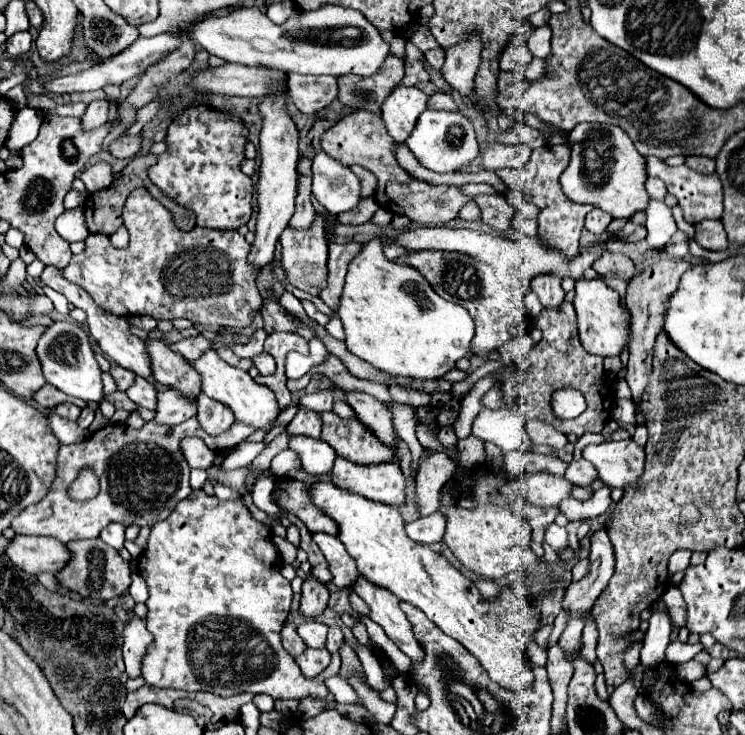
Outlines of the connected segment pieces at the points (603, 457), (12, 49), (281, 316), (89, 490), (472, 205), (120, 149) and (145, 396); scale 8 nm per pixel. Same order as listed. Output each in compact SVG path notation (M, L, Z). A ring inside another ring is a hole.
M634 440L590 444L584 448L584 458L594 464L604 484L622 490L640 482L646 460L644 448L636 446Z
M16 32L14 36L8 38L6 49L10 56L24 56L30 50L30 42L32 42L30 32Z
M272 298L266 306L262 306L262 318L264 318L264 328L266 328L268 334L270 334L270 332L296 332L296 334L304 336L306 340L314 338L314 332L312 332L308 326L292 320L292 318L280 308L278 300L274 300L274 298Z
M84 470L80 472L80 476L72 482L70 486L70 494L74 500L88 500L88 498L94 498L98 494L98 478L94 476L94 472L90 470Z
M470 200L468 204L464 204L462 210L460 210L460 218L464 218L464 220L478 220L480 218L478 204L474 200Z
M124 132L118 140L114 140L114 142L110 144L110 152L112 152L112 156L116 156L116 158L134 158L134 156L142 150L142 144L144 144L142 134L130 136L130 134Z
M138 376L136 382L132 384L132 388L128 388L128 398L142 408L154 410L156 408L156 386L152 382L148 382L146 378Z

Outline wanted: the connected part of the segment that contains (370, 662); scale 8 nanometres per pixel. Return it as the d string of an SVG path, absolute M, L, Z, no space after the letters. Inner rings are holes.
M358 646L358 648L356 648L356 654L358 654L360 662L362 662L362 670L364 670L364 674L366 674L368 684L370 684L376 692L382 692L382 690L390 688L390 682L386 680L384 670L382 670L378 658L374 658L374 654L370 652L370 648Z

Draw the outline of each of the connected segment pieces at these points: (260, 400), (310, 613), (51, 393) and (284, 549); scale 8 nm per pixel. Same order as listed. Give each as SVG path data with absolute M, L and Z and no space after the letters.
M208 350L204 356L200 356L194 362L194 368L202 376L202 392L208 398L218 400L224 406L228 406L232 410L236 422L242 422L246 426L252 426L254 430L264 430L264 432L274 428L274 422L276 422L276 418L280 414L280 406L278 406L278 400L276 400L274 392L268 386L262 386L262 384L258 386L250 378L248 372L226 364L224 360L218 358L218 354L214 350Z
M306 578L302 584L302 600L300 600L300 614L306 618L316 618L326 610L330 592L318 580Z
M50 384L42 386L42 388L34 394L34 398L32 398L32 400L34 400L36 404L44 406L44 408L56 408L58 404L64 404L64 402L72 402L72 404L76 404L76 406L84 406L84 402L82 402L82 400L72 398L72 396L68 396L68 394L60 392L58 388L52 388Z
M272 536L272 542L276 544L276 550L280 552L284 564L292 564L292 562L296 560L296 550L298 550L298 548L296 548L294 544L290 544L288 540L284 540L284 538L280 538L280 536Z

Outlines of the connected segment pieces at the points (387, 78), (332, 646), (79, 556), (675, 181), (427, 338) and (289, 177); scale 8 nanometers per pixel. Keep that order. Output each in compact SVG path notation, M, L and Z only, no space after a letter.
M390 54L384 62L384 68L374 76L360 78L354 74L346 74L338 78L338 100L352 110L368 110L372 114L380 114L382 102L388 94L402 82L404 64L398 56Z
M330 626L330 630L328 630L328 642L326 642L326 650L328 652L336 652L338 648L340 648L340 644L342 644L342 630L338 628L338 626Z
M100 538L94 540L74 540L68 542L68 548L72 552L72 560L68 562L68 568L58 572L58 582L70 590L80 592L86 598L100 598L110 600L114 596L120 596L130 586L130 568L128 562L124 562L112 546L102 542Z
M646 156L646 172L648 172L648 176L656 176L656 178L664 180L666 190L678 198L678 204L684 210L684 220L688 224L698 224L704 218L720 218L720 214L722 214L722 184L716 174L704 176L704 174L690 170L686 164L668 166L668 164L664 164L664 160L660 160L656 156Z
M380 236L366 242L360 256L350 262L336 314L344 324L348 352L388 374L434 380L442 378L448 370L452 370L458 358L472 356L474 324L468 310L440 298L416 268L388 260L382 252Z
M272 94L260 104L260 112L264 116L264 126L260 132L260 168L258 168L258 220L256 220L256 238L250 250L250 262L256 266L266 266L272 262L274 246L288 226L294 214L294 198L298 192L298 130L292 118L284 110L284 96Z

